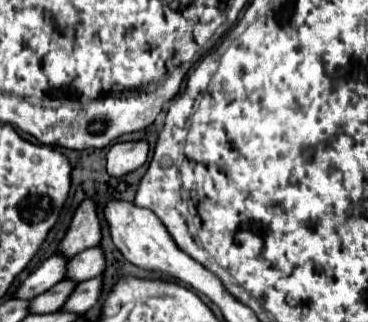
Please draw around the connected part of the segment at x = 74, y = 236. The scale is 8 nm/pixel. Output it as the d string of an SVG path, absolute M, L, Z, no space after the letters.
M85 199L77 207L71 227L59 245L59 251L65 257L73 257L99 243L101 243L101 223L97 215L97 203L93 199Z

